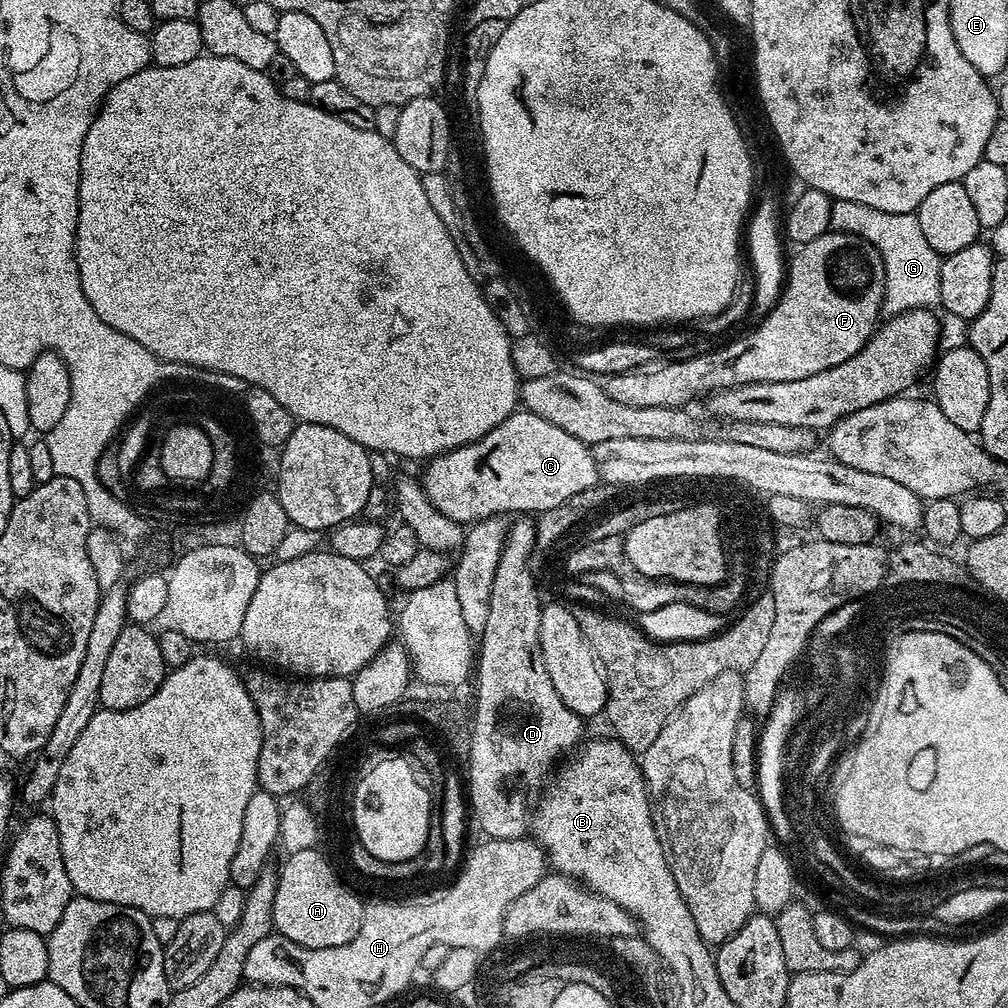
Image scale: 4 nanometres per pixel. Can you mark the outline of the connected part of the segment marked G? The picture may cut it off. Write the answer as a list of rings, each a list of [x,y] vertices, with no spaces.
[[[838,200],[832,206],[831,227],[837,232],[849,232],[861,236],[870,242],[882,254],[884,263],[884,306],[888,316],[897,316],[899,312],[909,312],[915,308],[935,309],[940,304],[940,262],[938,255],[922,235],[922,225],[915,212],[906,214],[886,214],[886,210],[874,210],[874,206],[862,206],[862,202]]]

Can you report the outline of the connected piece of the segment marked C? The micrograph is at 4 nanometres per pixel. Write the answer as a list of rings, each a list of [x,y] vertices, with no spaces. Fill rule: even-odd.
[[[527,410],[513,412],[498,426],[494,426],[494,430],[470,442],[465,448],[455,448],[432,457],[423,468],[422,485],[426,498],[446,518],[465,526],[504,514],[500,512],[539,514],[553,510],[580,491],[598,484],[598,473],[591,447],[574,438],[572,434],[566,434],[566,430],[558,430],[558,426],[546,422],[546,418],[538,418],[538,414]]]

